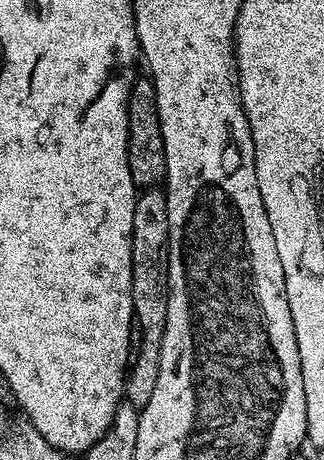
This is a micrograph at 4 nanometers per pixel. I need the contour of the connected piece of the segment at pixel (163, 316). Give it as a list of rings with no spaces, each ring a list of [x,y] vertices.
[[[160,187],[144,189],[138,195],[131,222],[131,302],[133,303],[133,319],[137,320],[143,330],[142,346],[133,367],[128,369],[125,377],[124,399],[140,410],[151,402],[151,393],[155,390],[155,382],[159,379],[159,358],[163,346],[163,334],[167,326],[167,298],[169,297],[169,223],[167,222],[167,202],[165,193]]]

